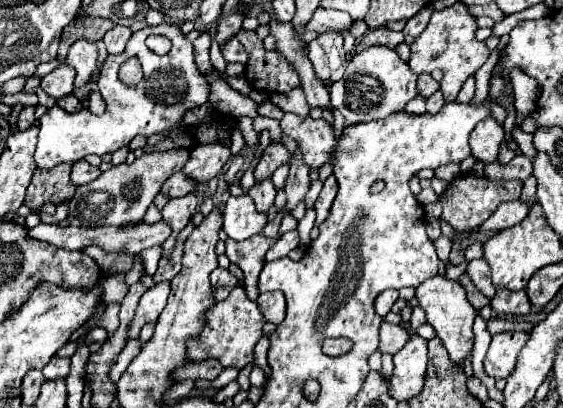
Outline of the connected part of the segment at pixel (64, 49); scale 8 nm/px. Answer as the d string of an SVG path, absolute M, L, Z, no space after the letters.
M75 18L71 24L67 24L63 28L63 34L61 34L61 42L59 42L59 54L57 58L63 62L71 44L79 38L85 38L85 40L91 40L91 42L97 42L105 36L107 30L111 30L115 24L111 20L95 20L95 18L87 18L87 20L79 20Z

